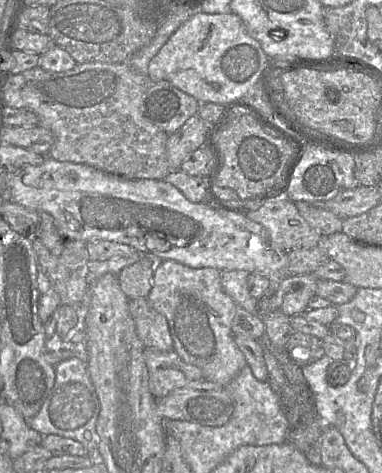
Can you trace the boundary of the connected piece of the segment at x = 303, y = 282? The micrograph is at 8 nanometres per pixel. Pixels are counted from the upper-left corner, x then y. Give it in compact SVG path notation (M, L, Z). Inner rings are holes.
M312 273L279 279L276 310L288 317L305 313L309 300L316 295L317 283Z

